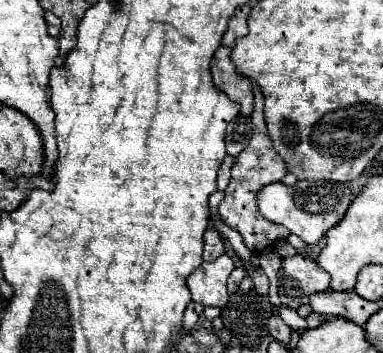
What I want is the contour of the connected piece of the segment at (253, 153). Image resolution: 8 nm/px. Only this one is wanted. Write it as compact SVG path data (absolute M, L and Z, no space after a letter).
M253 82L253 94L255 94L255 108L251 114L251 124L253 124L253 136L249 146L235 158L235 164L231 168L231 182L225 188L225 198L219 204L219 214L223 218L223 222L231 228L235 228L243 240L245 246L249 246L249 250L253 252L261 252L265 248L273 248L279 240L285 240L289 236L289 230L285 230L285 226L281 224L273 224L267 218L263 218L257 210L257 200L255 194L259 190L259 186L271 184L271 182L281 182L281 178L285 176L285 162L281 160L281 156L277 154L277 150L273 148L273 142L267 134L267 124L263 118L263 92L259 90L259 86Z

